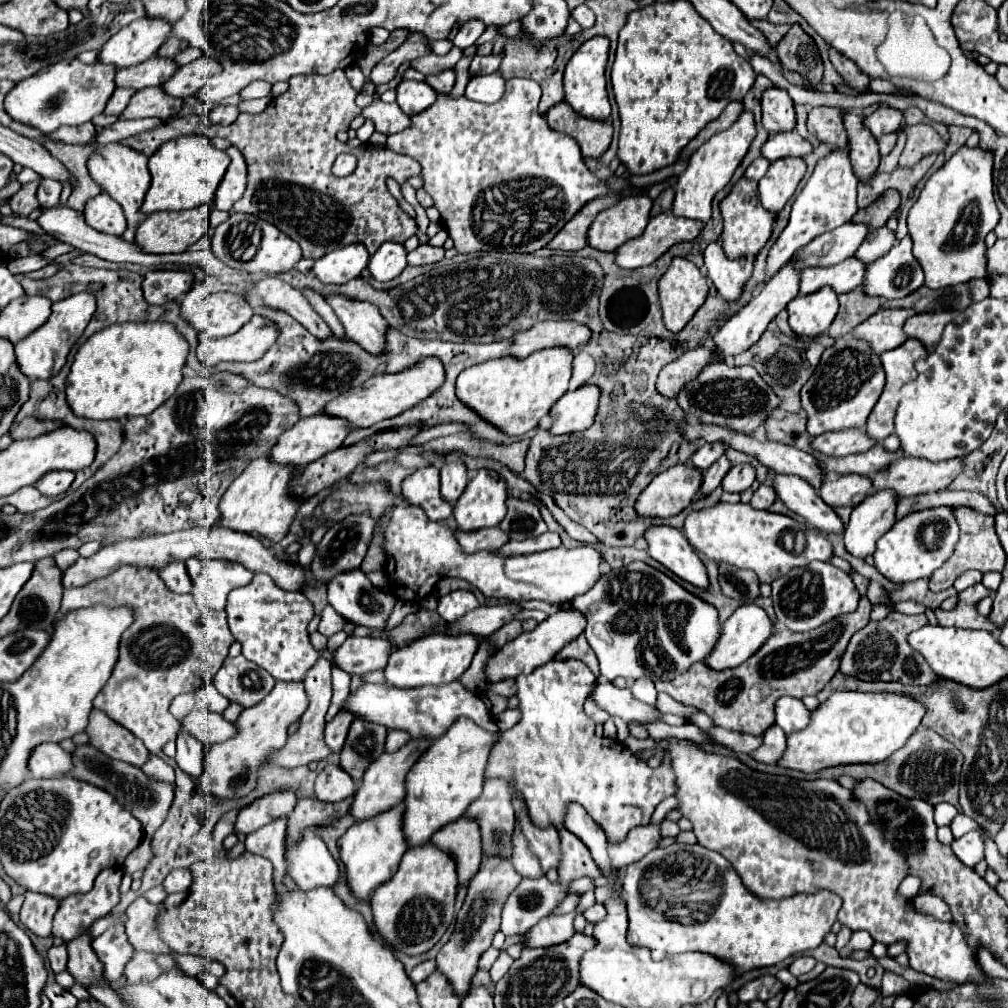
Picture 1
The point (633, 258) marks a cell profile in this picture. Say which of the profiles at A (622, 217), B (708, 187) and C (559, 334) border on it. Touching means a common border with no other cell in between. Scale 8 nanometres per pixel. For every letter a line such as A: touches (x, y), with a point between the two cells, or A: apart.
A: touches (633, 237)
B: touches (687, 218)
C: apart

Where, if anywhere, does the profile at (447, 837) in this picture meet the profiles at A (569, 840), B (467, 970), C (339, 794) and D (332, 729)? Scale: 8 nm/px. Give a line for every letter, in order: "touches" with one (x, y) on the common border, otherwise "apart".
A: apart
B: touches (476, 872)
C: apart
D: apart

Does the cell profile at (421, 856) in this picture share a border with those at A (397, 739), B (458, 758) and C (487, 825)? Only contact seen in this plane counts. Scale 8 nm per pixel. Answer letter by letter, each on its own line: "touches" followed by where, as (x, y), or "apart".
A: apart
B: touches (420, 845)
C: apart

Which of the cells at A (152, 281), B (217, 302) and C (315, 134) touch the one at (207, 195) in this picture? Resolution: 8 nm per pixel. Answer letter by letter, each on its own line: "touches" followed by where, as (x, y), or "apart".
A: apart
B: apart
C: touches (178, 137)

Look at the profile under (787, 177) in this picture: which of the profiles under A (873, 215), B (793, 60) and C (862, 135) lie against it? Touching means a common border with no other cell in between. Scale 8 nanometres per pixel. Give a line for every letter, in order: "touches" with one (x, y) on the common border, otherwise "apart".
A: apart
B: apart
C: apart

